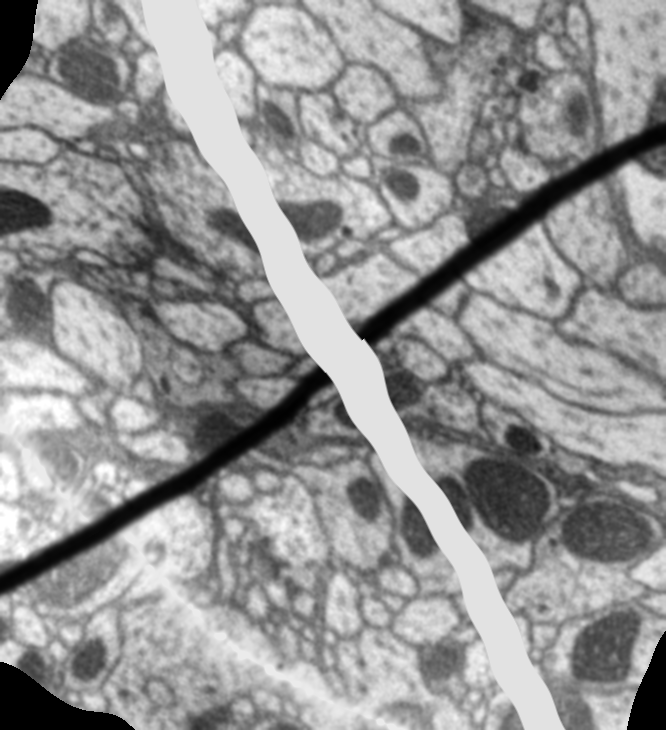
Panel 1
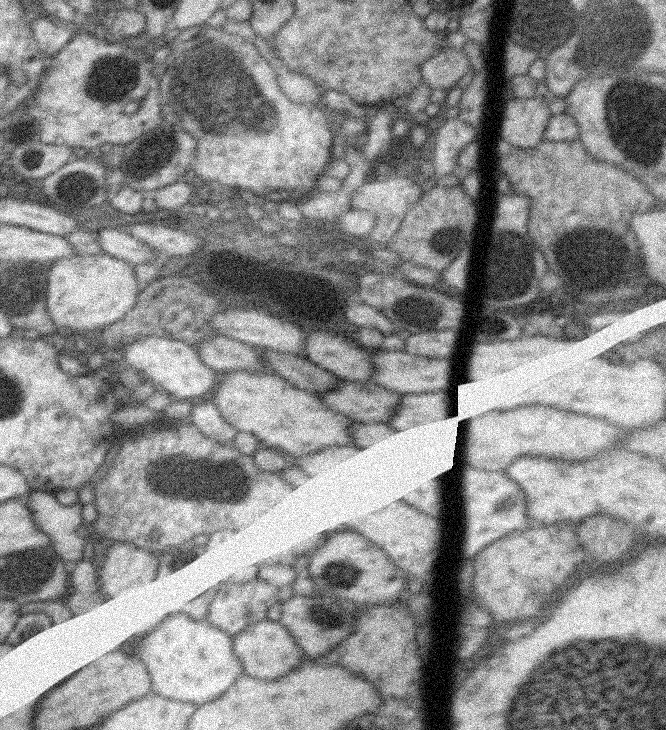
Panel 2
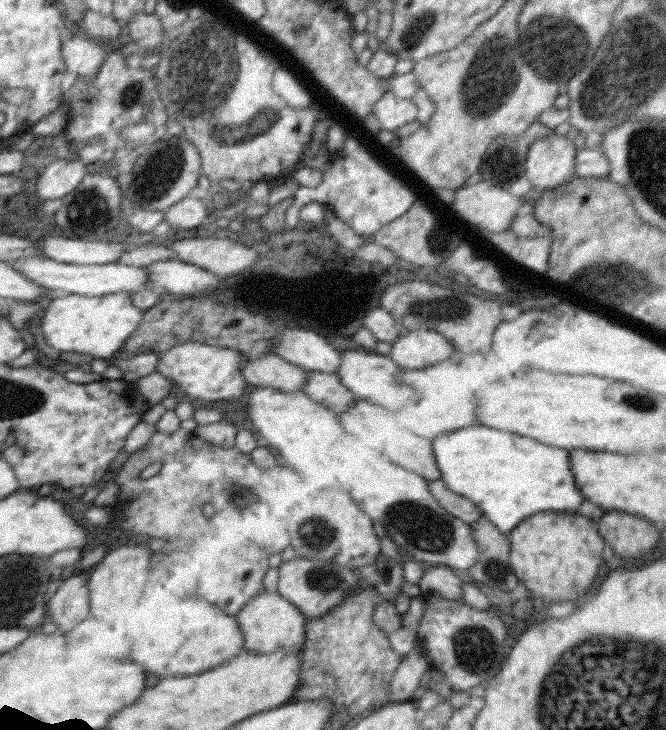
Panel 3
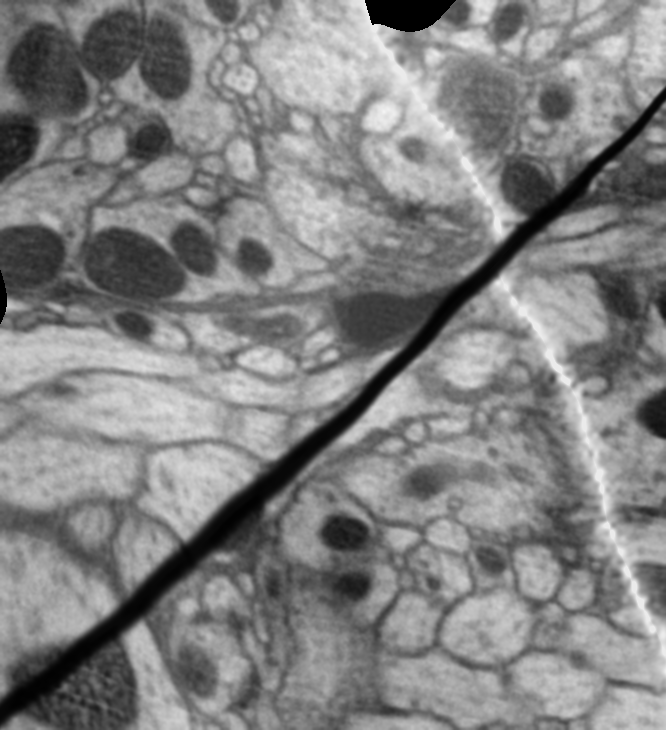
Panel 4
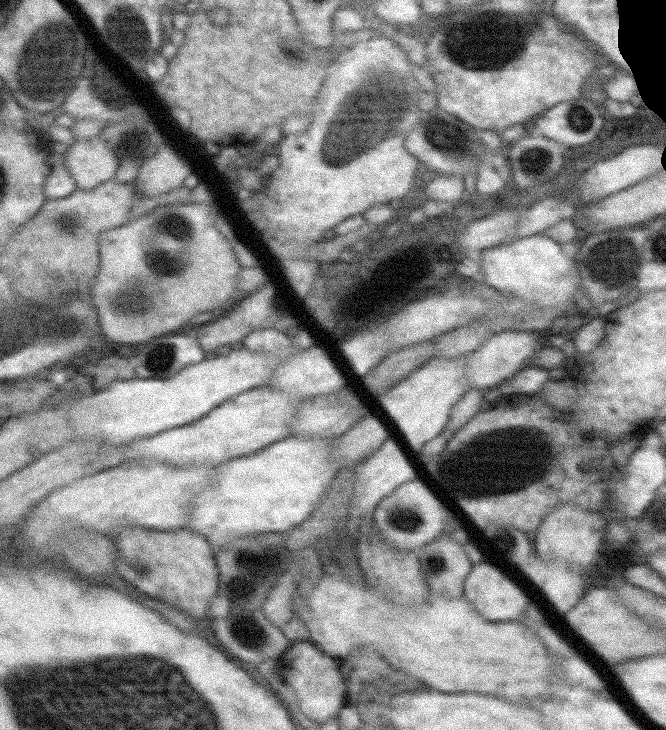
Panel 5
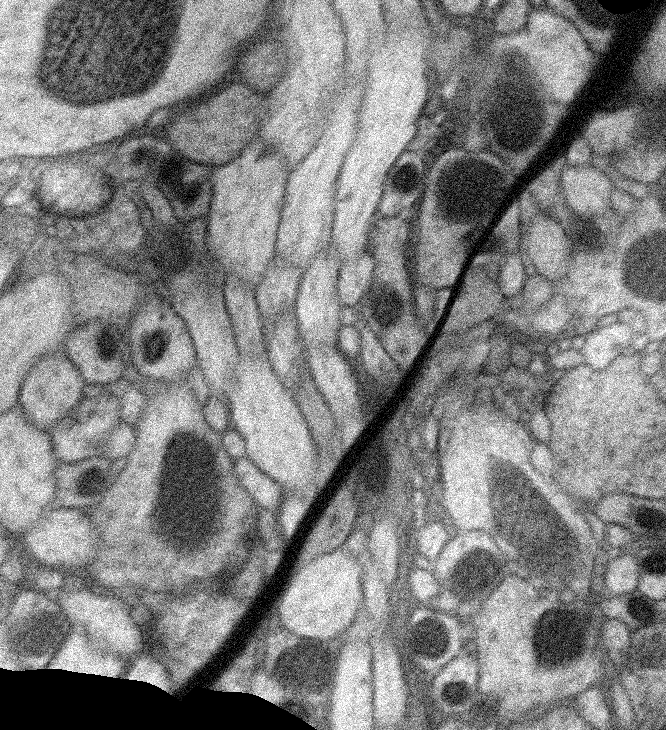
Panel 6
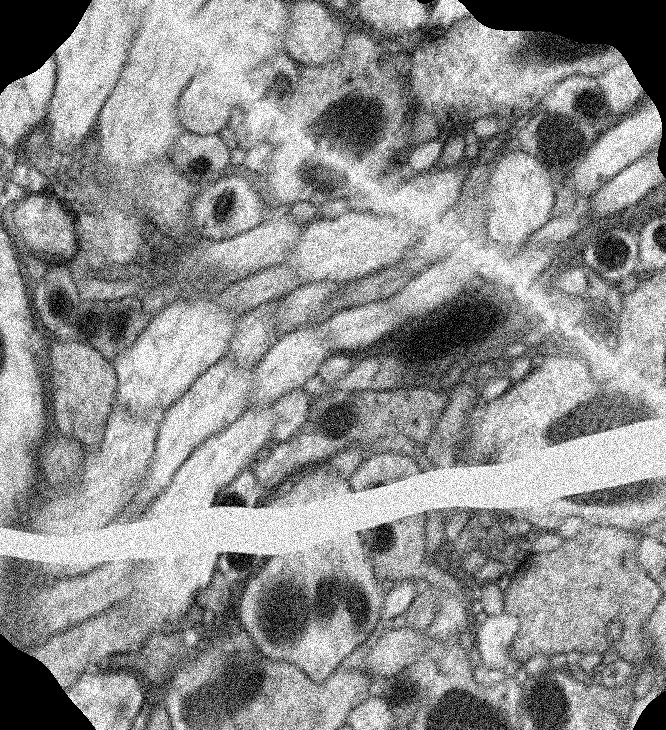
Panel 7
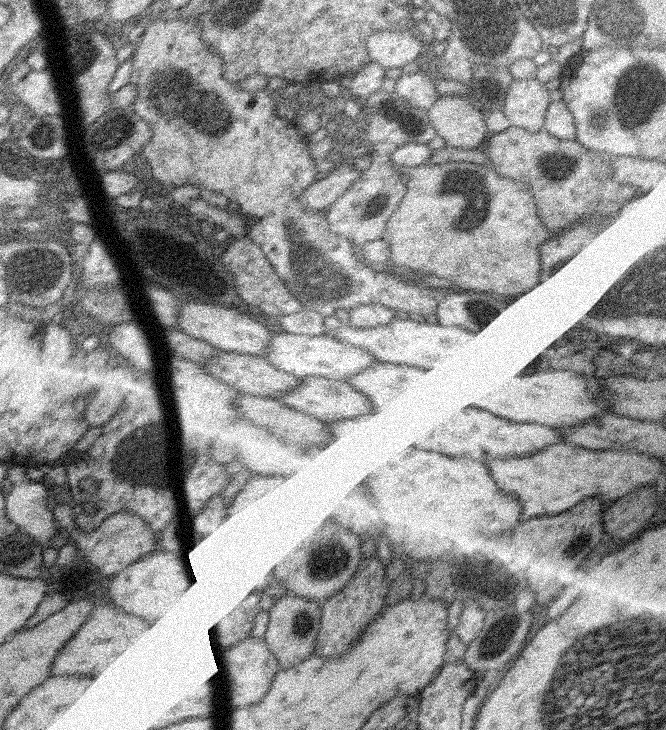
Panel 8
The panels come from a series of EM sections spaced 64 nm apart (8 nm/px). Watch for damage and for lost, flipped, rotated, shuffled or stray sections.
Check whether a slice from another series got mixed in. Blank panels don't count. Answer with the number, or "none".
none

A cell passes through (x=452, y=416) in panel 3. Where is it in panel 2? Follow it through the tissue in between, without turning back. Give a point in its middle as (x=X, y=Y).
(x=428, y=412)

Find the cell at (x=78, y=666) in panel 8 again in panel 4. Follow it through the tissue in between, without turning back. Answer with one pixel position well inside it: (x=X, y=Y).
(x=645, y=661)

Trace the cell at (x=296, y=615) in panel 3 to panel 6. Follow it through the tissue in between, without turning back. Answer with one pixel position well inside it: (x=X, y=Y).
(x=49, y=387)

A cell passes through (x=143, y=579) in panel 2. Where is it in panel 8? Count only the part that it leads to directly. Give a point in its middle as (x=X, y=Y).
(x=122, y=541)

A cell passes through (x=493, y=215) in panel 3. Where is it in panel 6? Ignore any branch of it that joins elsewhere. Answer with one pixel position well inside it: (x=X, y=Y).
(x=549, y=248)

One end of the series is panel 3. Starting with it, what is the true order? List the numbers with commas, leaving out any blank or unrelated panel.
3, 4, 1, 2, 6, 7, 5, 8

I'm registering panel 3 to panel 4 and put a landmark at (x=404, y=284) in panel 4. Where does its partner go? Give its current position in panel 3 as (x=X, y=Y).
(x=298, y=260)

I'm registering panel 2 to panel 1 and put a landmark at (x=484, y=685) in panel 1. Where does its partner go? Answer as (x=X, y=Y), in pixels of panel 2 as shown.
(x=536, y=102)

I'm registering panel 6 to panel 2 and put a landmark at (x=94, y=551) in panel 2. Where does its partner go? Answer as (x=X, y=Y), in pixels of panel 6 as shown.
(x=75, y=574)

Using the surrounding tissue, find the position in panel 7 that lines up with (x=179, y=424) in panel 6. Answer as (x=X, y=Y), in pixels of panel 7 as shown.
(x=290, y=180)

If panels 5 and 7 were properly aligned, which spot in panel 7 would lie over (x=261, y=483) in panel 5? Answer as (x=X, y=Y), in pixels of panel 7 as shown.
(x=179, y=355)

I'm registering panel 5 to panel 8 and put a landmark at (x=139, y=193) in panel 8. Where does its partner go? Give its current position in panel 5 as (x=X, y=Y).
(x=427, y=201)

